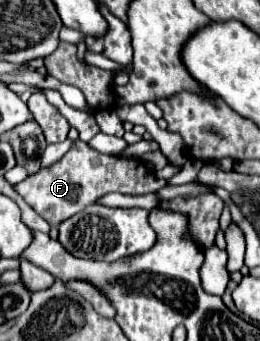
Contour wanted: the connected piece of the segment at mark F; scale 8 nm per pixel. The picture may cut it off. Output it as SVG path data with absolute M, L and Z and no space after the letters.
M76 139L72 141L70 151L52 167L40 169L38 173L30 175L26 181L16 185L16 191L28 201L28 205L44 217L50 225L58 225L64 219L80 213L86 205L96 203L100 197L118 191L126 195L142 195L142 193L156 193L162 189L166 181L156 179L156 175L142 165L140 159L134 157L114 157L114 155L102 155L94 151L88 143Z

